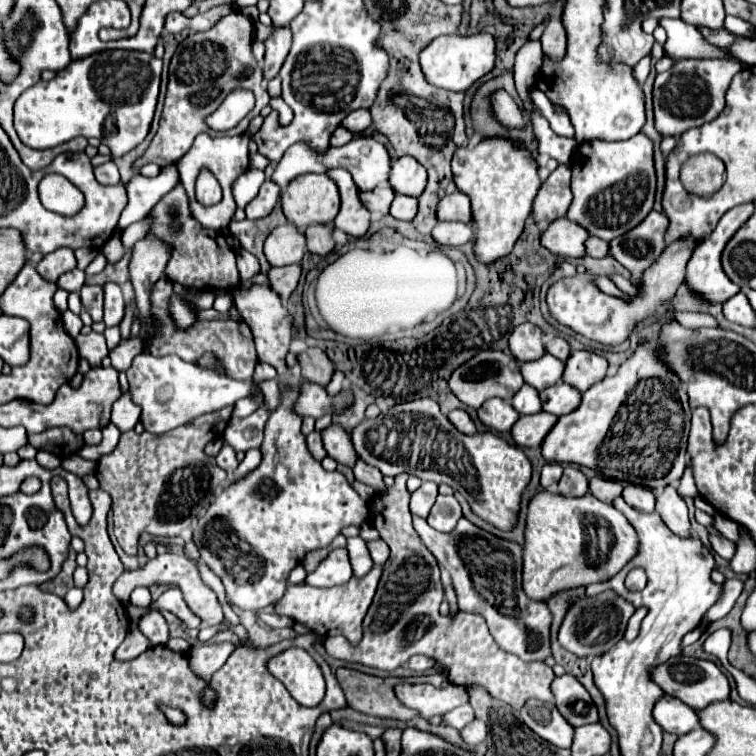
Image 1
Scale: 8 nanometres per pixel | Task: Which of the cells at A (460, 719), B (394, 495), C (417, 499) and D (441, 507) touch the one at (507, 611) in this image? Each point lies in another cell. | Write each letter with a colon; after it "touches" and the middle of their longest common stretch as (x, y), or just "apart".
A: apart
B: touches (496, 641)
C: touches (419, 517)
D: touches (439, 530)

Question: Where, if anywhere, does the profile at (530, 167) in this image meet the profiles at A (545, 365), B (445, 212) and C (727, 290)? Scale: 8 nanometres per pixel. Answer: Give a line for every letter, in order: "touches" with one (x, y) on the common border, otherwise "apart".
A: apart
B: touches (469, 204)
C: apart

